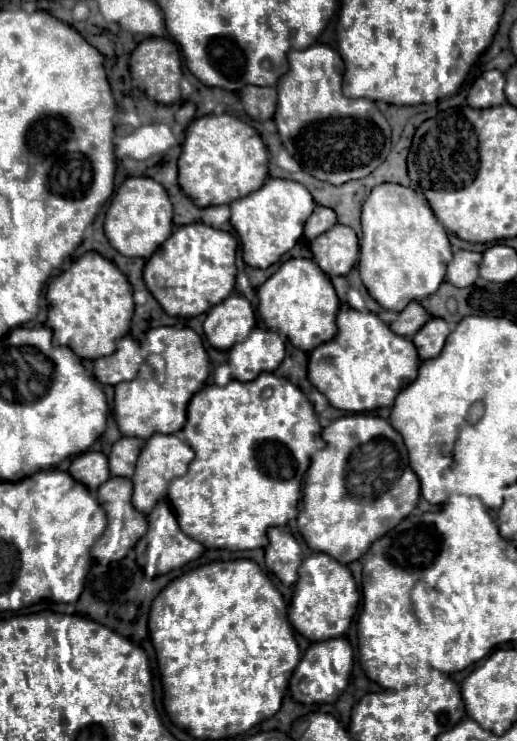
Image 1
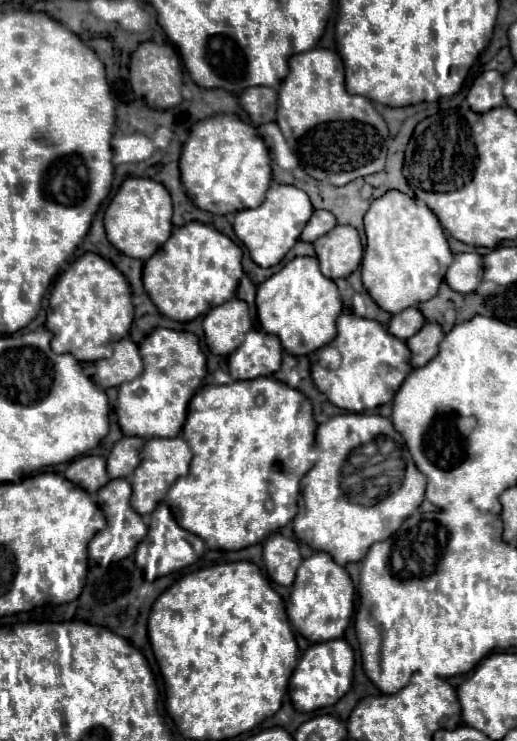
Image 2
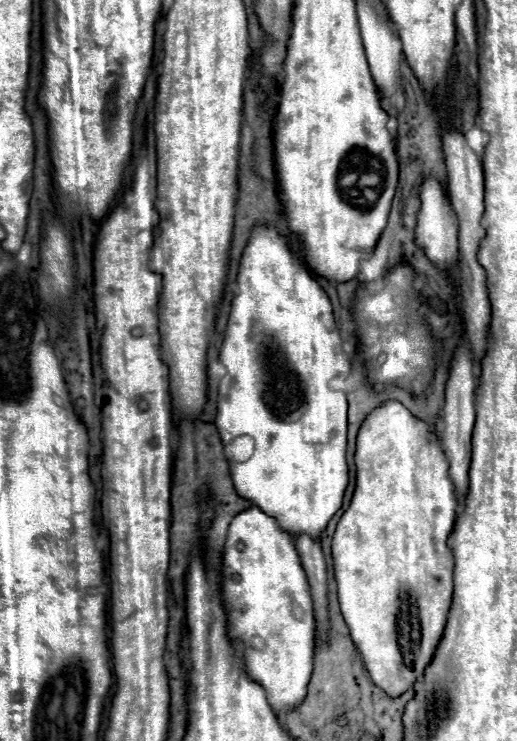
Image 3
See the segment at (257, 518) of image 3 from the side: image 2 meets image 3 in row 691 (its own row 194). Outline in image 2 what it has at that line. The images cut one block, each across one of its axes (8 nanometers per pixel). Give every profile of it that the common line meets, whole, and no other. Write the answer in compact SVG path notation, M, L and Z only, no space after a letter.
M272 182L266 192L266 198L260 206L240 210L234 214L234 232L248 248L250 258L258 266L270 268L270 266L278 264L286 256L286 252L298 242L302 228L306 226L312 212L314 212L314 208L308 200L308 194L304 194L304 190L290 186L290 184Z

